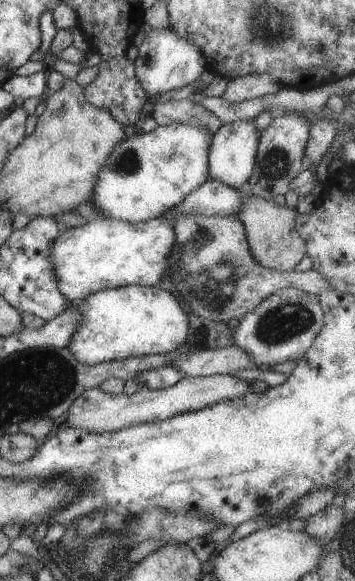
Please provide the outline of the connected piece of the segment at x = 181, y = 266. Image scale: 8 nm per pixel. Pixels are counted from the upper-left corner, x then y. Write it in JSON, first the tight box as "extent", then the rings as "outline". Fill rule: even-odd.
{"extent":[156,215,332,324],"outline":[[[178,215],[171,225],[175,242],[169,252],[169,266],[156,286],[174,296],[186,314],[192,312],[203,319],[230,324],[282,287],[294,287],[313,295],[332,289],[312,268],[275,271],[260,266],[251,257],[243,224],[236,215]]]}

